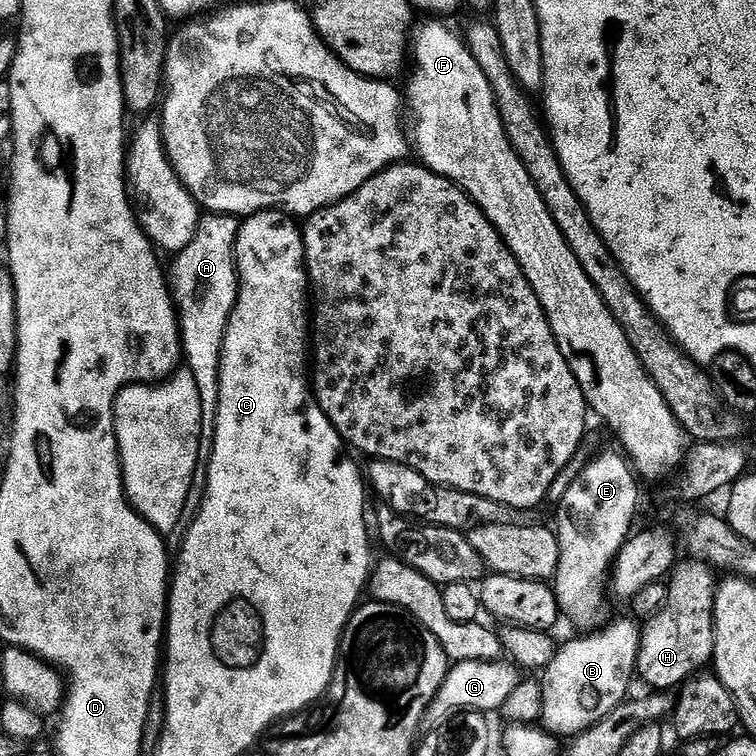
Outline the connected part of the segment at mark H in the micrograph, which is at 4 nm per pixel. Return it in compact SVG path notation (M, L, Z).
M703 562L691 563L681 563L675 569L671 577L672 589L668 592L668 605L642 628L636 672L639 679L641 676L652 690L679 689L704 670L699 668L704 668L707 664L709 667L713 663L718 584L715 579L712 581L713 573L709 565Z

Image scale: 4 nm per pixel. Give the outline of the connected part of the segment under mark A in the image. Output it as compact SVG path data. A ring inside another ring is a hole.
M204 214L198 222L193 241L185 249L175 253L172 269L166 272L168 287L180 326L182 360L198 382L198 394L202 398L202 438L198 442L198 466L194 466L194 478L190 482L190 494L186 494L186 506L182 506L182 518L178 526L167 533L169 553L179 554L188 537L190 526L198 518L208 485L208 467L214 446L218 398L220 397L220 359L224 354L224 339L236 299L240 296L240 274L236 271L236 235L242 220L227 214Z

